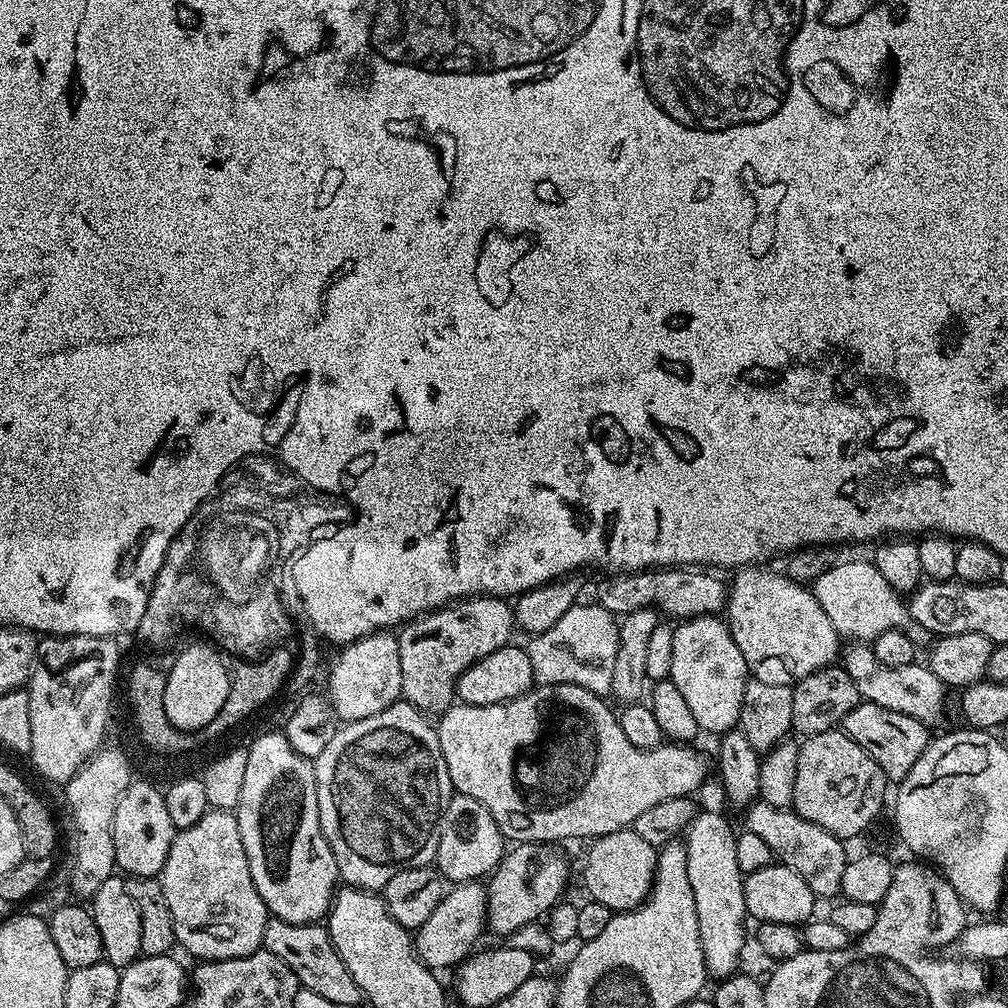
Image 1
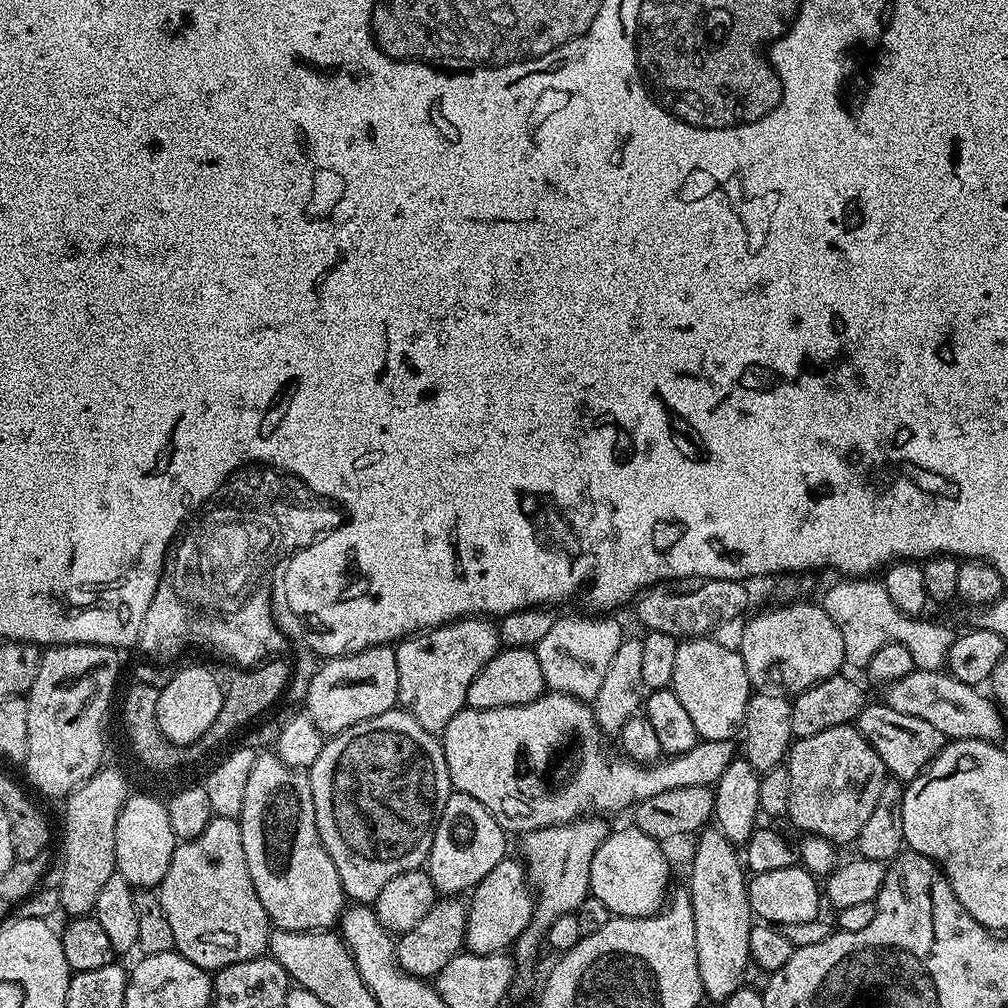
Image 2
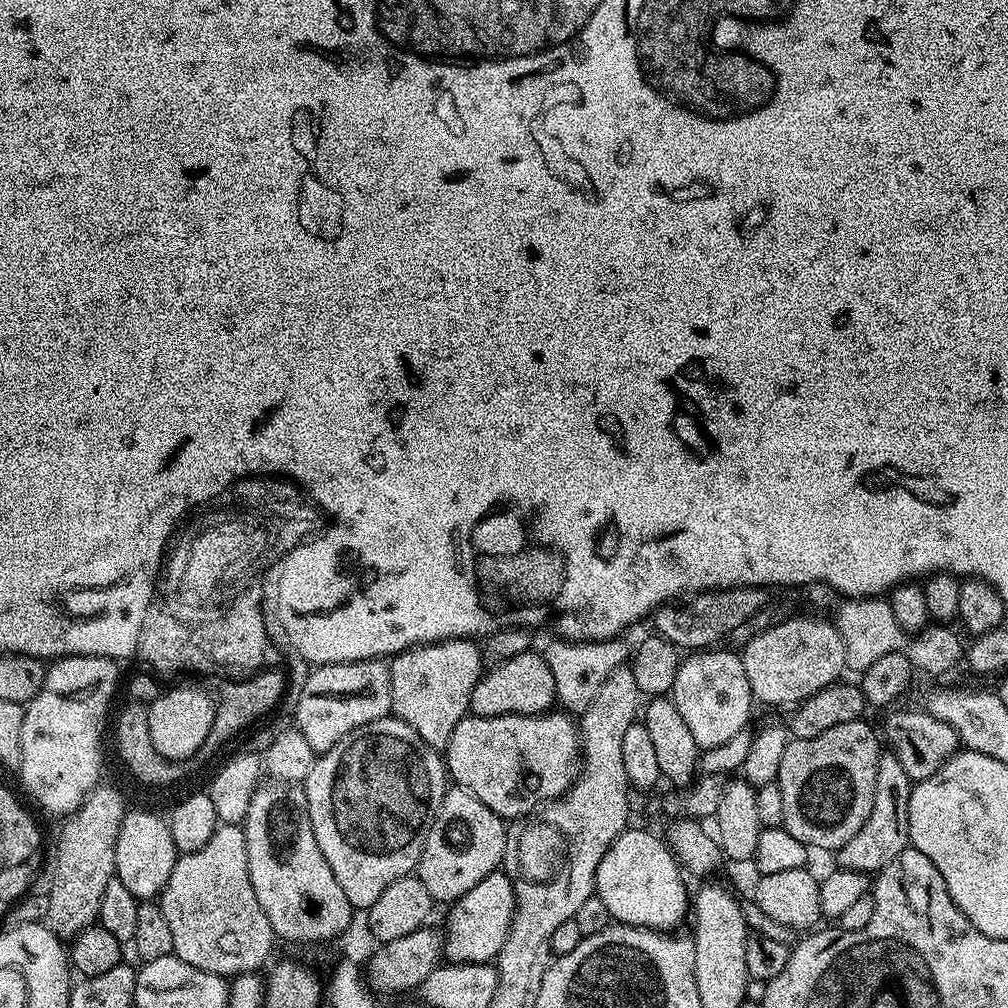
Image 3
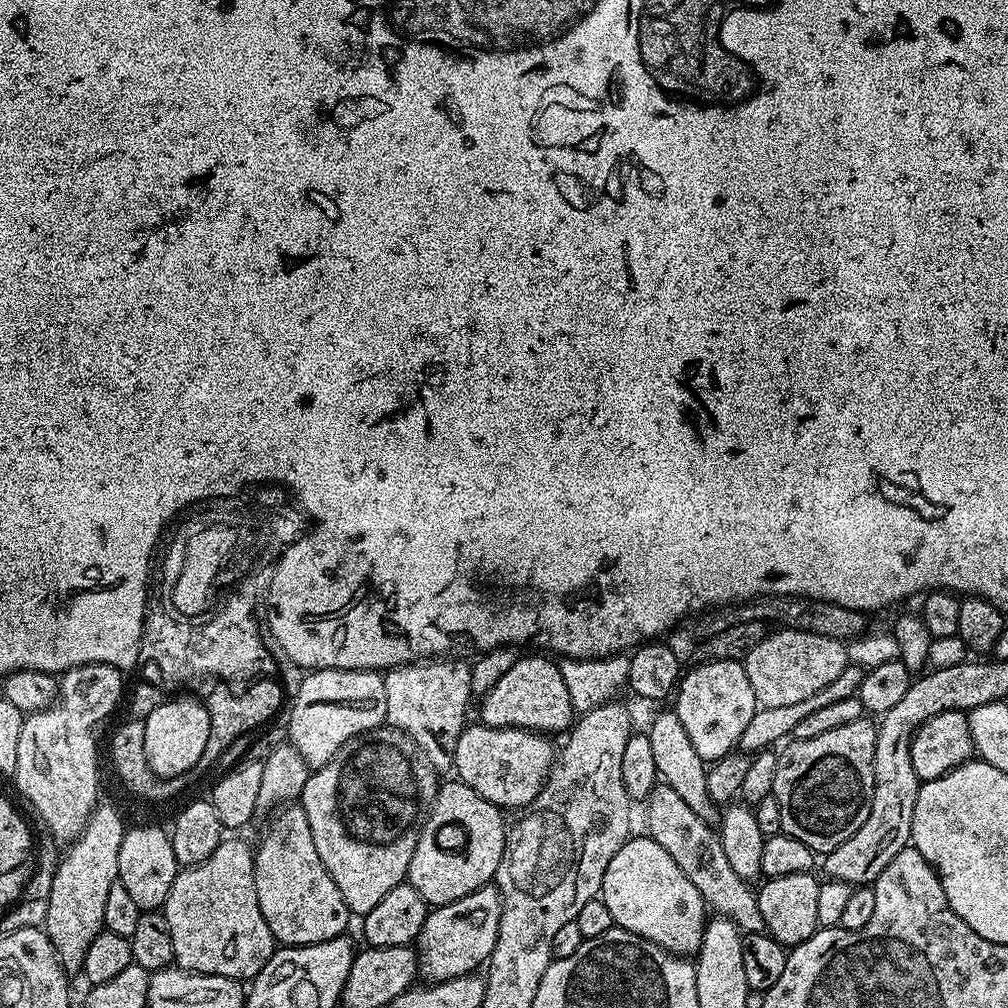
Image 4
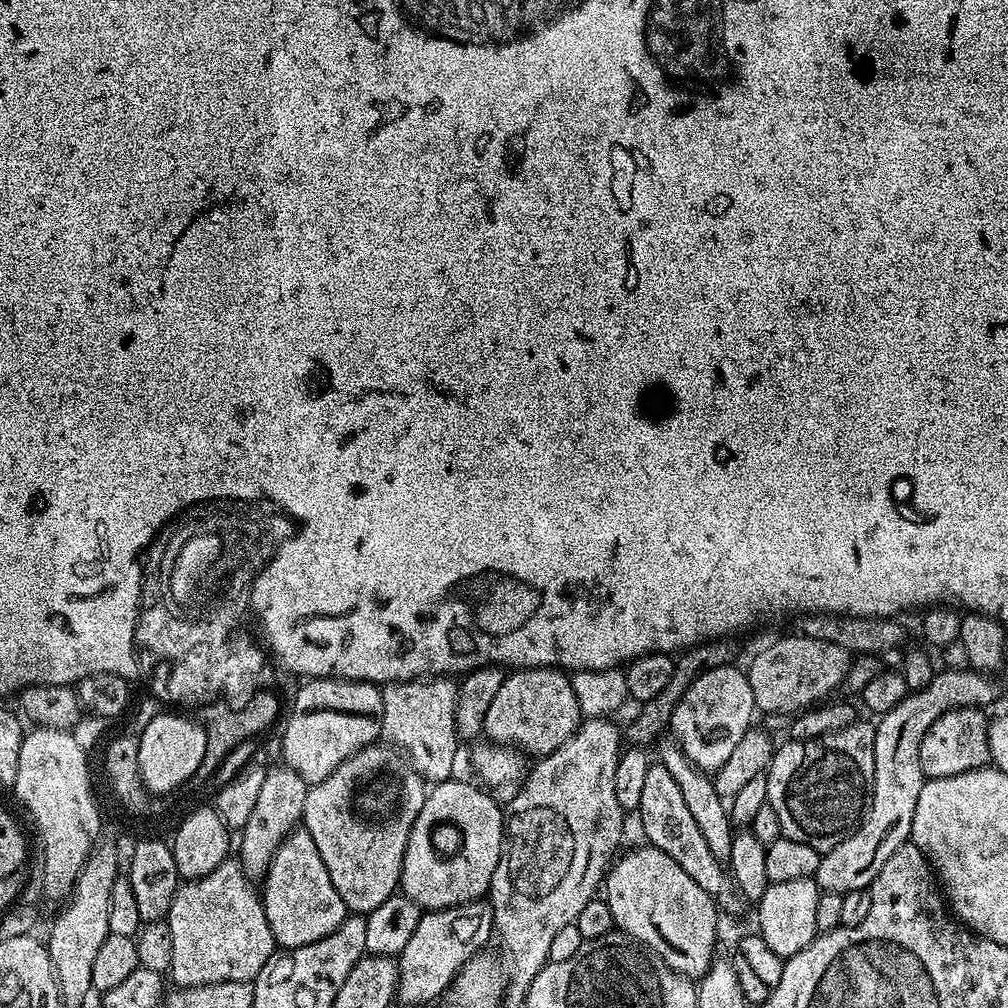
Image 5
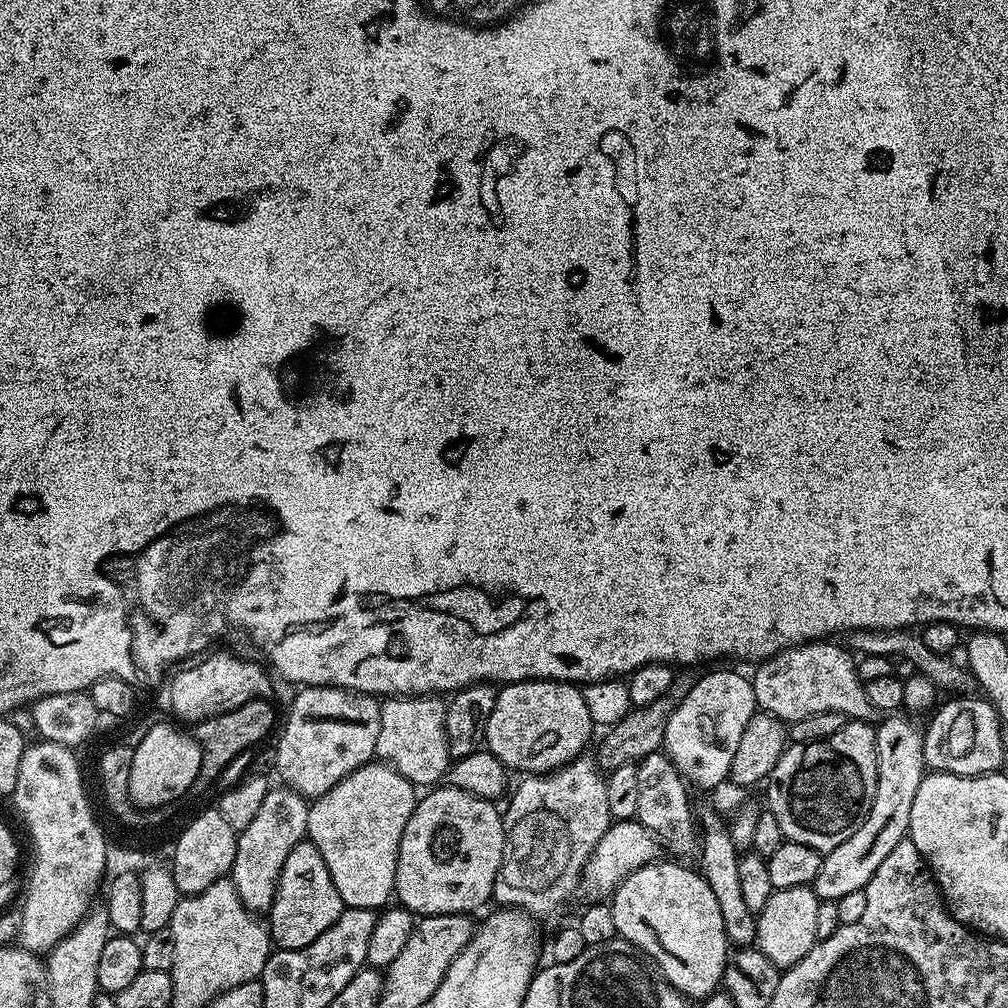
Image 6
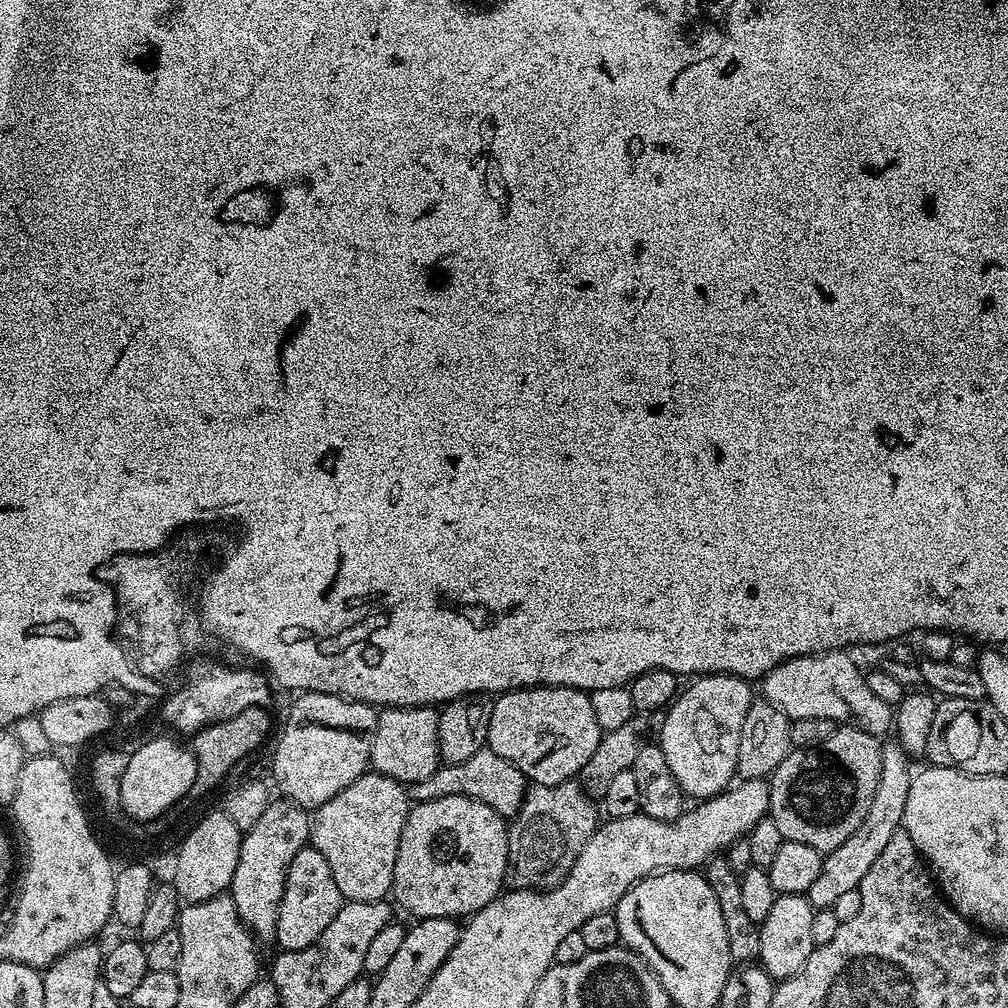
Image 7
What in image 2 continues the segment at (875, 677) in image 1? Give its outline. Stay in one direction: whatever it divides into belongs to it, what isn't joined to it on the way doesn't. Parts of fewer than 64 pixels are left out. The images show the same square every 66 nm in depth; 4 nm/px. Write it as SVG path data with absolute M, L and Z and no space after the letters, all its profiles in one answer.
M915 671L898 678L898 682L887 685L886 703L898 710L898 714L910 714L930 722L934 730L941 732L949 741L953 740L991 740L999 741L1004 732L1001 709L979 687L958 682L958 678L948 675L947 671Z

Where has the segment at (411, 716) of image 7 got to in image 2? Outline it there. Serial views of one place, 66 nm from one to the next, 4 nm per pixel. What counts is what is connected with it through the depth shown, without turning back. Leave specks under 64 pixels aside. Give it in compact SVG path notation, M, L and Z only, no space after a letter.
M465 616L459 620L451 620L449 624L439 624L436 628L430 628L416 635L407 637L395 645L396 657L398 658L398 704L403 711L408 712L414 718L414 722L418 722L418 726L422 726L422 730L433 734L443 733L446 726L450 726L450 718L454 718L454 714L458 714L466 707L468 702L468 691L470 690L470 682L474 682L474 678L478 674L478 670L482 670L482 666L486 666L486 662L490 662L490 658L494 658L496 653L500 651L502 645L500 643L500 633L497 625L491 619L481 618L478 616Z

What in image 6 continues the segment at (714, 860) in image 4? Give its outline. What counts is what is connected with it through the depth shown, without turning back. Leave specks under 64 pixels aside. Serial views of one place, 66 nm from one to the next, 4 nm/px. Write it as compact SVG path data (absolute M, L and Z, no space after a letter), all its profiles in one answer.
M656 751L645 756L637 763L638 770L638 810L635 819L644 828L650 830L678 858L688 858L698 846L698 830L694 808L690 806L689 787L673 762L663 751Z

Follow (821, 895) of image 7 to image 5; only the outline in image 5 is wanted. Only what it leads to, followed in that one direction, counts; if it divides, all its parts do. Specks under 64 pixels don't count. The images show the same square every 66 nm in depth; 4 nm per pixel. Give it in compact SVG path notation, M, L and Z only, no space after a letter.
M969 667L937 671L932 681L924 688L909 691L907 698L898 702L894 710L879 717L875 721L876 733L874 734L874 786L872 787L872 798L865 811L864 819L860 825L838 846L834 846L829 852L821 855L818 862L818 870L814 877L816 885L821 892L839 892L841 894L850 890L871 889L874 878L878 878L878 870L886 866L890 854L898 850L898 846L909 843L912 835L912 819L914 810L918 806L918 794L925 782L925 774L920 765L920 747L922 738L930 726L951 708L979 708L987 709L987 704L992 704L1000 696L1000 684L992 674L975 671Z

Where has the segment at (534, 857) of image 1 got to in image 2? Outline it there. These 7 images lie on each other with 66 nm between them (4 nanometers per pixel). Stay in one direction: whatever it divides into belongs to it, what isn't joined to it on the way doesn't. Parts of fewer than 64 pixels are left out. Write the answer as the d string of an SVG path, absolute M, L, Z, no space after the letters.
M505 858L502 862L498 862L498 866L494 866L494 870L490 870L490 874L486 874L486 878L482 878L482 882L476 885L471 896L472 904L470 900L467 905L468 921L464 935L467 951L474 954L494 954L511 949L518 937L528 929L528 924L532 921L532 909L534 907L534 892L528 883L523 863L519 859L512 860L512 858Z

